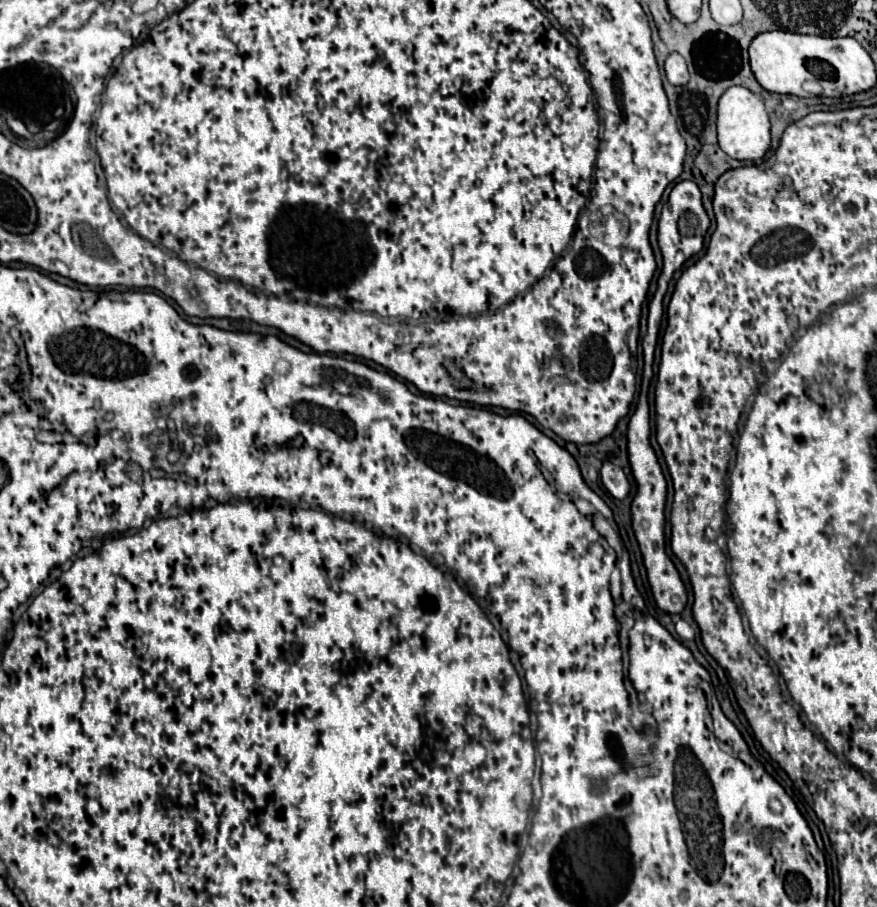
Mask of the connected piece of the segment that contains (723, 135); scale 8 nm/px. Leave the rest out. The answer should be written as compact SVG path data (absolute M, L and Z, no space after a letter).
M732 86L718 102L718 144L734 160L760 160L770 148L770 122L764 102L742 86Z

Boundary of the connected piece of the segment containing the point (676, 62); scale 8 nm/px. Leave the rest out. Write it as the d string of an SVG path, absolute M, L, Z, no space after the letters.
M676 52L666 58L664 70L666 70L666 78L674 86L684 86L690 80L690 74L688 74L688 68L686 68L686 60Z

